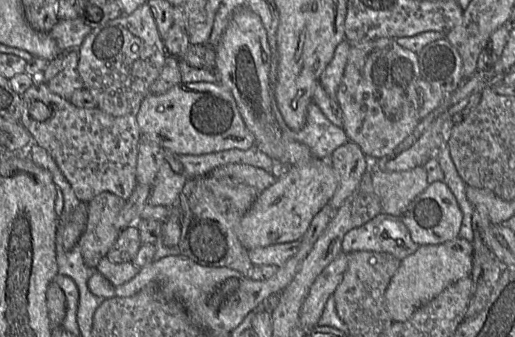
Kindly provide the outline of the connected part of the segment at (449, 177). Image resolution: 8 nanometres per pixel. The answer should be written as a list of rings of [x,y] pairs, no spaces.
[[[443,143],[436,154],[436,158],[444,173],[444,182],[454,194],[463,214],[462,226],[459,237],[473,242],[474,233],[472,229],[473,206],[466,196],[466,184],[459,176],[455,164],[451,158],[448,143]]]

